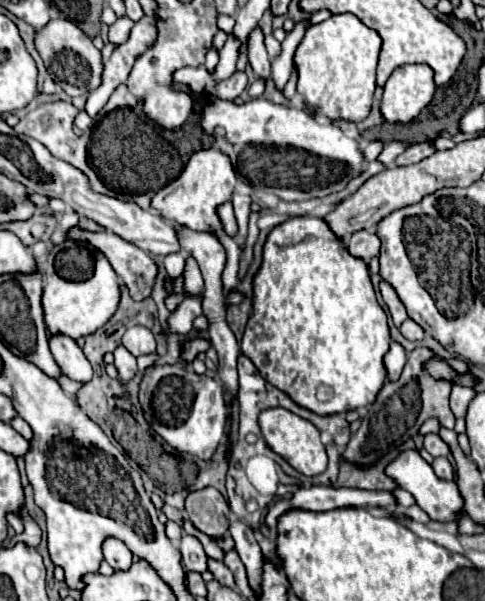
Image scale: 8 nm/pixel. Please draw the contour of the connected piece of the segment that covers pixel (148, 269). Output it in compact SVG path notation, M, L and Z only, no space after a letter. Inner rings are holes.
M80 226L70 228L66 240L88 242L88 244L94 246L96 250L100 250L100 252L108 258L108 262L112 264L114 272L124 280L124 284L128 286L130 296L132 296L134 300L144 300L144 298L150 296L152 284L154 284L154 276L156 276L156 264L154 264L154 260L150 258L150 254L146 254L146 252L140 250L138 246L122 240L120 236L114 236L112 232L90 232L90 230L84 230L84 228L80 228Z

